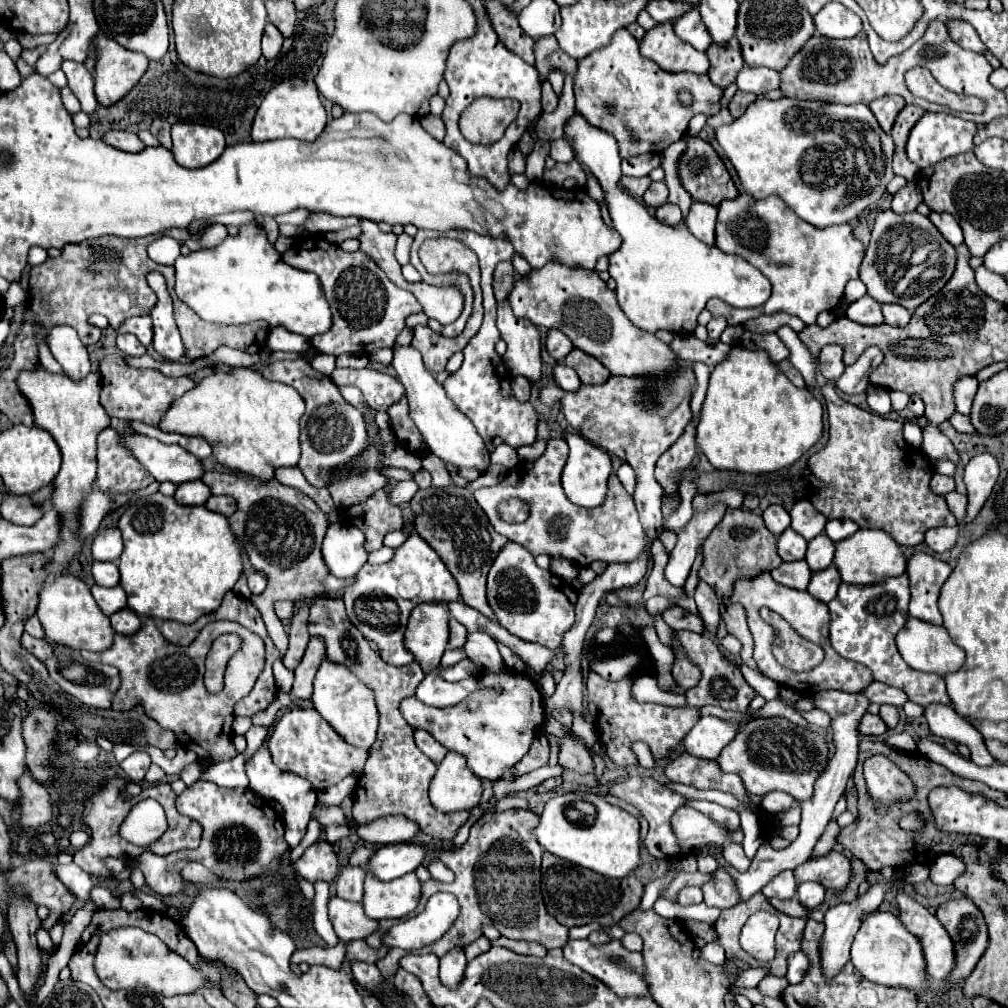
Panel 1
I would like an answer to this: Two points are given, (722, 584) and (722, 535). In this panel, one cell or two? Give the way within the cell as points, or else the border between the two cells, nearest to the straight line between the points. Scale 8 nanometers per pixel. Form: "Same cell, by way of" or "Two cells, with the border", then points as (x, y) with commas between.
Same cell, by way of (729, 575)

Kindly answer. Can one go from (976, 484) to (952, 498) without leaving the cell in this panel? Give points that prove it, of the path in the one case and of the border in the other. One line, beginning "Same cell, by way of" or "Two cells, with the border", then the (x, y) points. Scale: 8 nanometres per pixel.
Two cells, with the border (959, 522), (965, 517), (966, 514), (968, 504), (968, 498), (966, 494)

